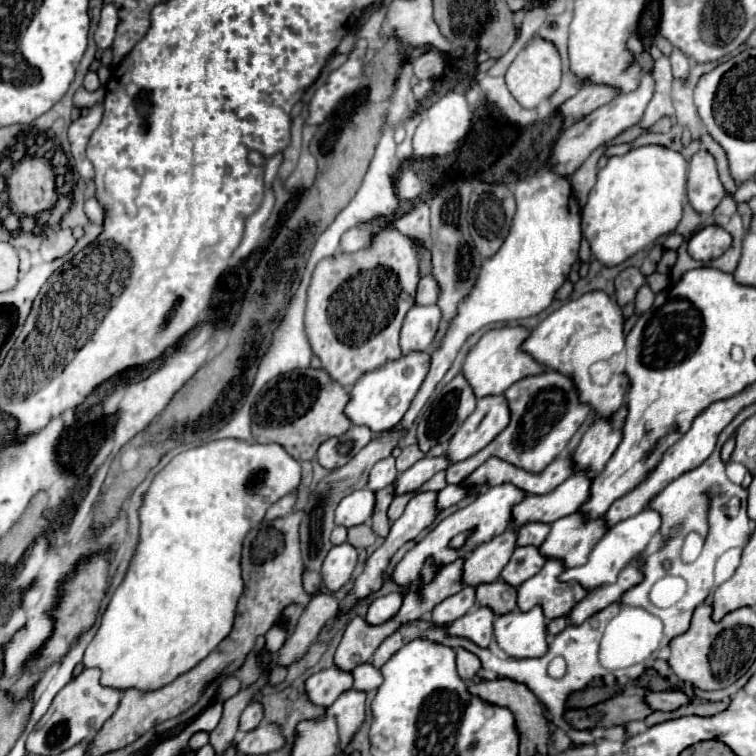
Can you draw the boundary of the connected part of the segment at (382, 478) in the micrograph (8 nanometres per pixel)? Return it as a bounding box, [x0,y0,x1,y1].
[369,455,397,491]

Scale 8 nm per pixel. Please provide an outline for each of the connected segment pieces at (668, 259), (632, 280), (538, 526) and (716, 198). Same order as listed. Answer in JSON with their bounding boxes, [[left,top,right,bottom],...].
[[657,249,677,273],[615,267,645,307],[517,521,551,547],[687,151,725,213]]

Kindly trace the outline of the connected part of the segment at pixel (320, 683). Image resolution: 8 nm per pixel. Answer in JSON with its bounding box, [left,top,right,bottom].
[305,665,353,707]

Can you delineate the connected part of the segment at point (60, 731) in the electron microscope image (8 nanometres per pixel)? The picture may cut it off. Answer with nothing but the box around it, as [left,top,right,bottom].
[27,669,123,755]

